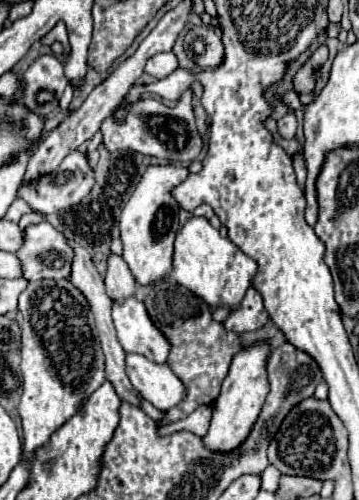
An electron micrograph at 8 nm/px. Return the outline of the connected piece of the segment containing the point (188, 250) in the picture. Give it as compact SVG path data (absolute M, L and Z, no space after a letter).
M190 218L178 232L174 242L172 278L196 296L200 296L208 306L224 306L234 312L240 306L246 290L252 286L256 274L256 260L246 256L232 242L228 242L228 238L222 238L206 218Z

